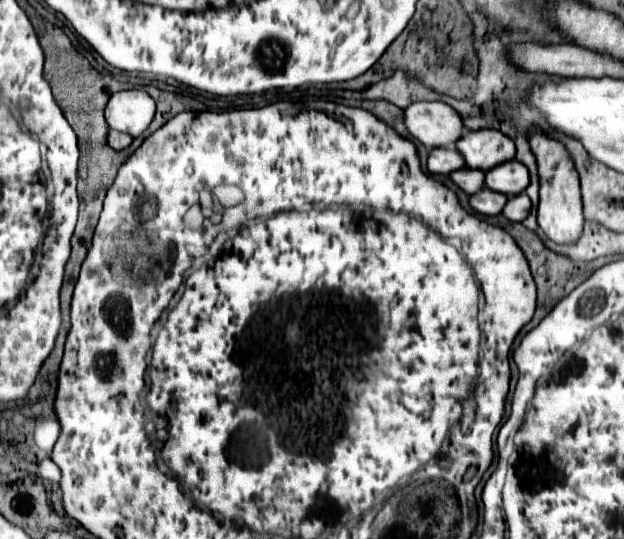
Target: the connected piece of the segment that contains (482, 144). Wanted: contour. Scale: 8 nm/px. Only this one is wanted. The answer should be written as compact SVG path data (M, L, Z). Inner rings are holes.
M495 129L467 131L457 143L457 151L465 159L465 167L487 171L515 157L513 141Z

